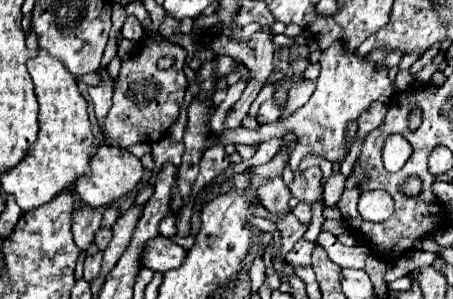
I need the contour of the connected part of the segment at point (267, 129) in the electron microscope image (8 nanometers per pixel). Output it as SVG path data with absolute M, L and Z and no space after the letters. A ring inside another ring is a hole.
M330 46L324 50L320 58L320 76L316 80L316 90L310 96L310 100L298 108L292 116L284 120L276 120L274 124L264 124L258 130L250 130L244 126L226 130L218 142L220 144L260 144L270 138L284 138L288 132L296 134L300 148L296 148L296 154L290 158L290 168L296 172L300 160L306 154L318 154L324 156L330 162L342 162L348 154L346 146L346 128L350 122L358 120L362 112L370 108L372 102L376 102L380 96L390 96L392 86L388 80L388 70L378 70L372 62L366 58L360 58L356 54L348 54L348 50L340 50L340 46Z

